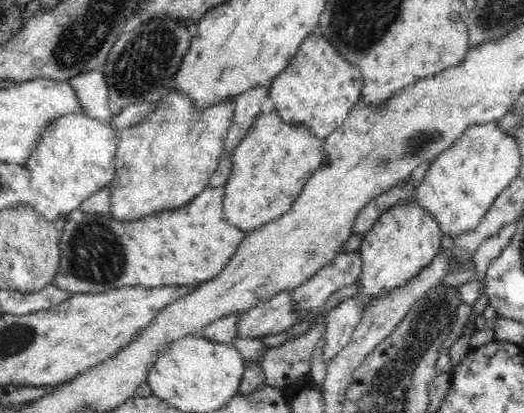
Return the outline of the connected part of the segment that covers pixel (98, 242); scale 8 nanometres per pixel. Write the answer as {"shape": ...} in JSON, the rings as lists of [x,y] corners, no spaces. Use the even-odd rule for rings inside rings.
{"shape":[[[207,185],[187,204],[146,214],[129,222],[121,222],[110,216],[110,213],[89,214],[79,208],[72,210],[65,216],[59,241],[59,268],[52,284],[71,293],[104,293],[125,285],[147,288],[165,285],[201,286],[223,270],[239,243],[246,237],[246,231],[231,225],[227,220],[223,206],[224,194],[224,186],[213,188]]]}

